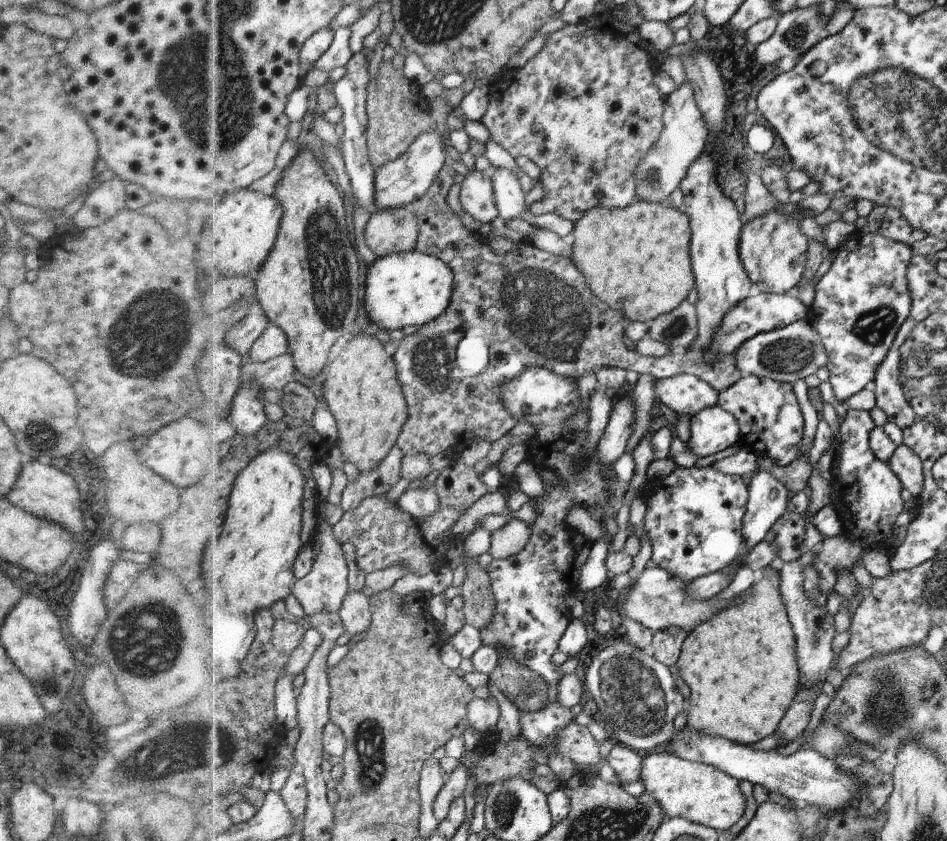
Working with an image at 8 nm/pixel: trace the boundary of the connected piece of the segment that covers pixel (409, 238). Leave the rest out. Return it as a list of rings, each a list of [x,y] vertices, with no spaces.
[[[413,205],[373,210],[366,227],[366,241],[378,257],[416,251],[421,235],[419,216]]]

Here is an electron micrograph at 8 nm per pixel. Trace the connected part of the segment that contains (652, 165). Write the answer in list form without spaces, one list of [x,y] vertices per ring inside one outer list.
[[[684,82],[676,90],[665,96],[666,106],[663,108],[663,130],[658,142],[652,146],[647,155],[639,160],[635,170],[636,194],[642,201],[662,202],[663,206],[671,206],[667,197],[679,187],[681,180],[687,175],[689,166],[704,154],[709,128],[694,98],[690,83]]]

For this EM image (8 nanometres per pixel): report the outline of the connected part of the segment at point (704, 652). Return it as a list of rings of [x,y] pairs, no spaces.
[[[768,565],[748,590],[736,596],[736,601],[718,611],[718,616],[711,616],[694,627],[684,639],[676,665],[685,683],[687,726],[693,731],[748,746],[774,734],[795,702],[800,691],[799,668],[794,654],[795,631],[784,610],[780,575],[776,568]]]

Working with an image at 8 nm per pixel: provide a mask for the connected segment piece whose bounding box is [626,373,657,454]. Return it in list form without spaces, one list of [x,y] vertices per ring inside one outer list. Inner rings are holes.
[[[644,373],[639,375],[638,380],[634,383],[632,394],[637,421],[635,422],[632,436],[627,440],[626,452],[629,454],[631,454],[635,444],[650,427],[650,420],[652,420],[651,408],[655,400],[654,387],[656,380],[656,377]]]

